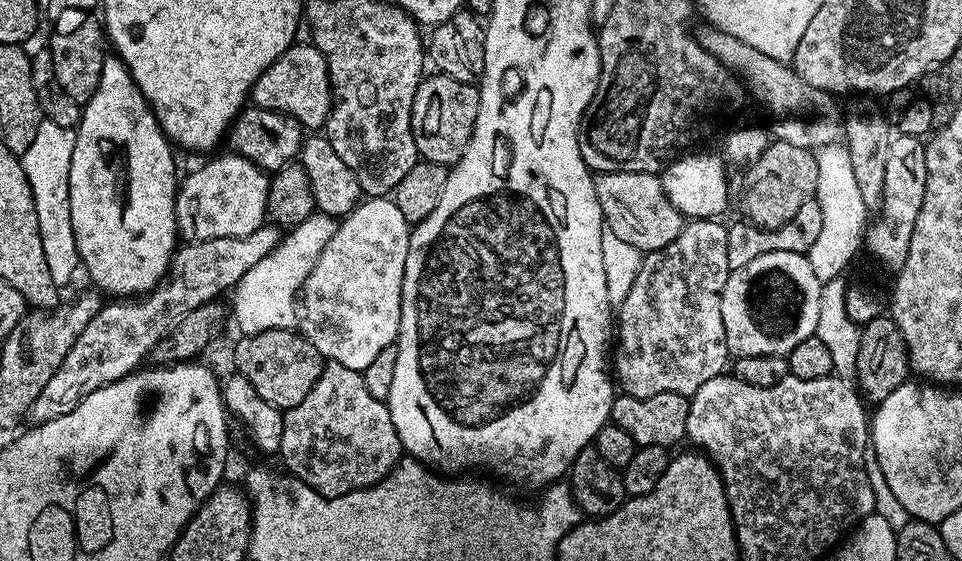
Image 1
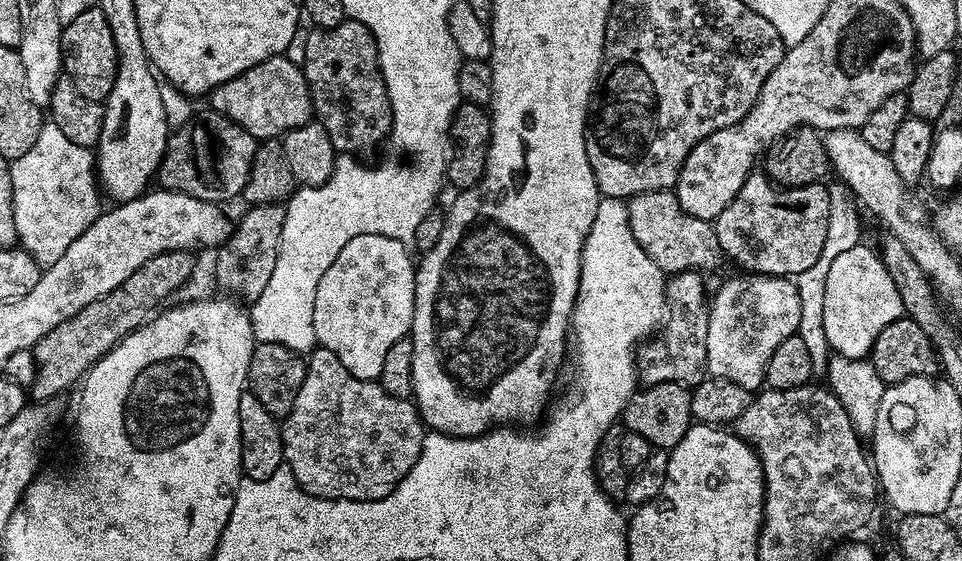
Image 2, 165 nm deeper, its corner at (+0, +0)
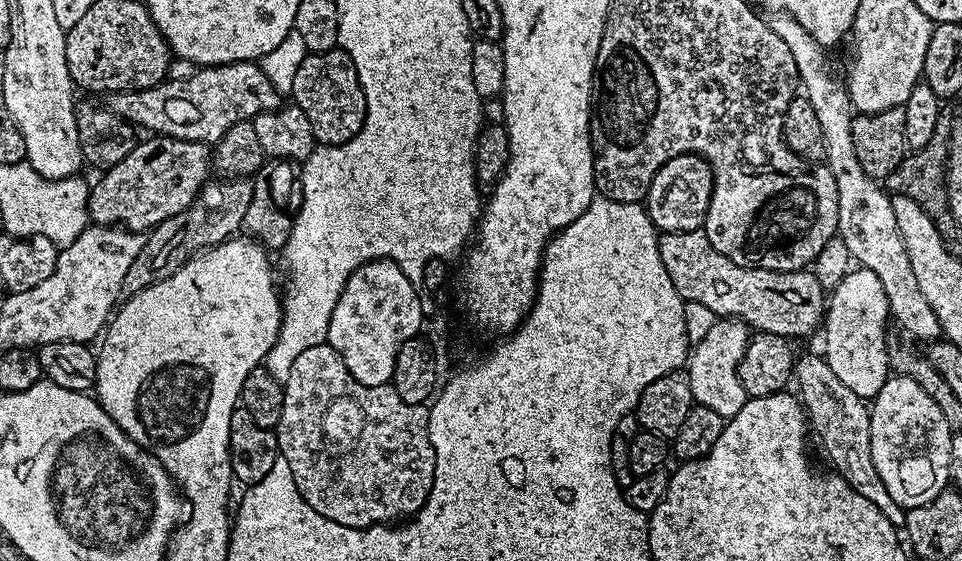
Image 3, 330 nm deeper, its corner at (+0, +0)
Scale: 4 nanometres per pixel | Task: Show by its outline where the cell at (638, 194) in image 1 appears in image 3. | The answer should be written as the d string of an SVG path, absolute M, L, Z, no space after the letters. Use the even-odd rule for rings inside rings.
M700 230L666 232L659 241L662 266L666 266L674 290L689 305L701 304L706 311L713 312L713 317L735 318L756 332L789 338L808 336L819 324L821 327L826 316L826 289L818 282L815 271L775 272L738 266L726 254L718 254Z

